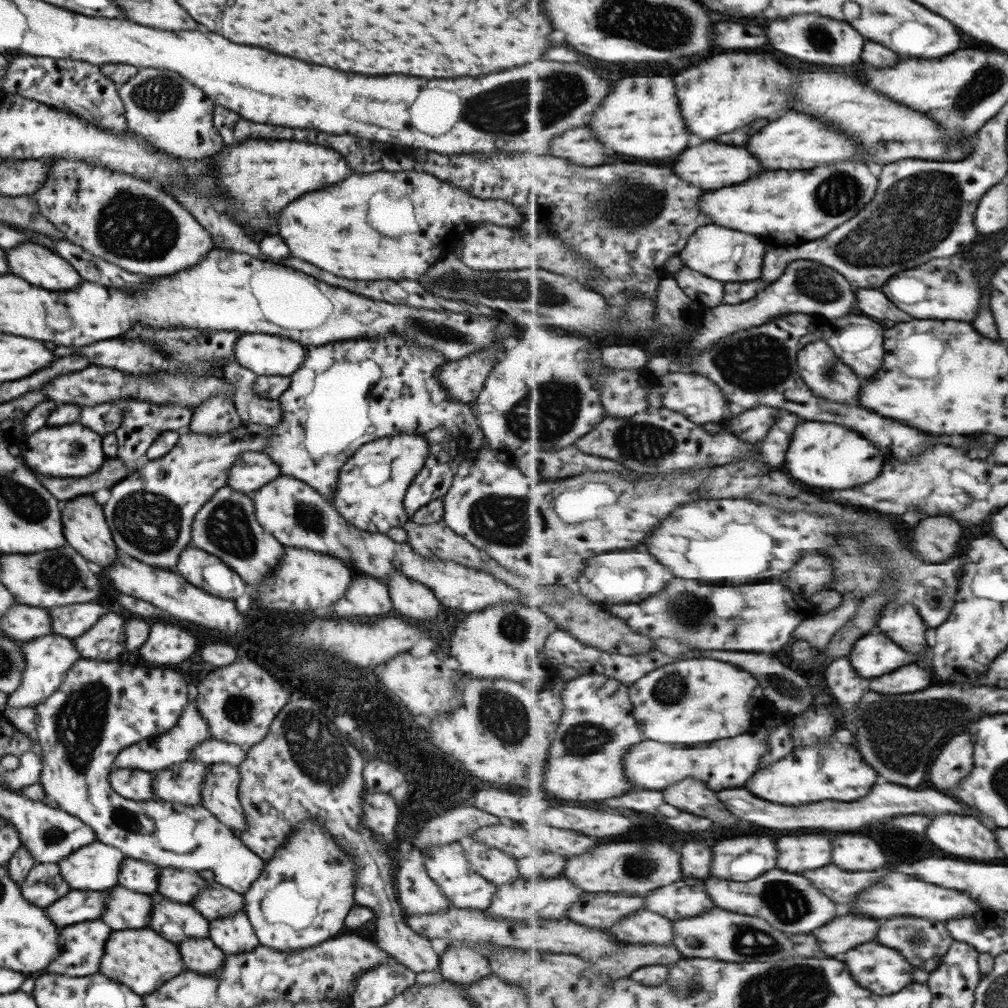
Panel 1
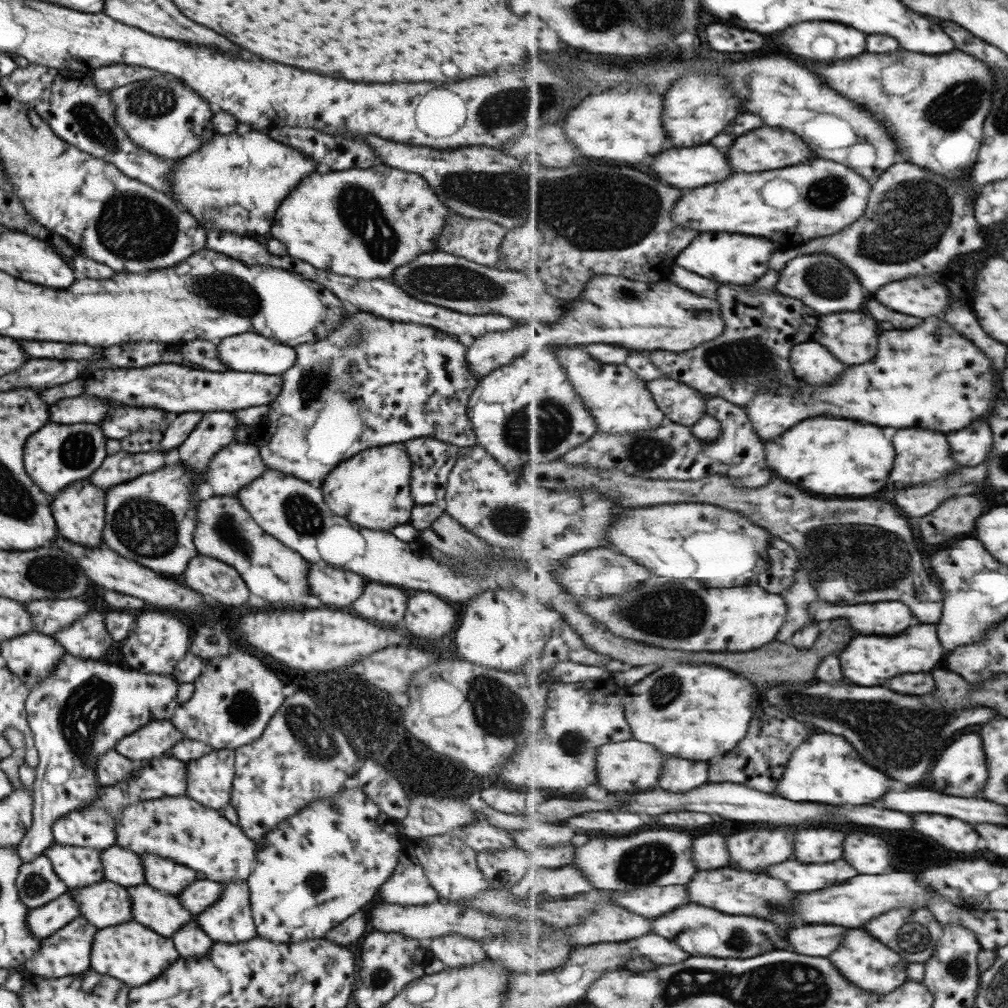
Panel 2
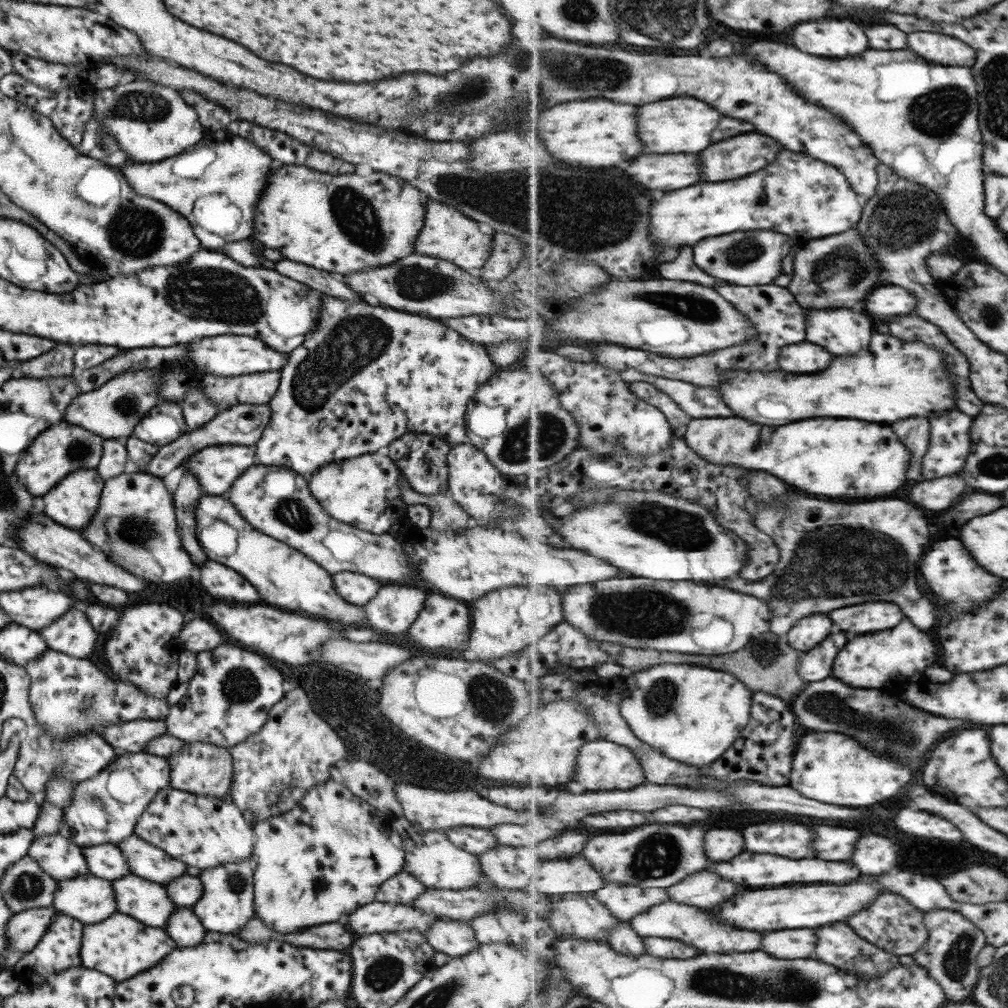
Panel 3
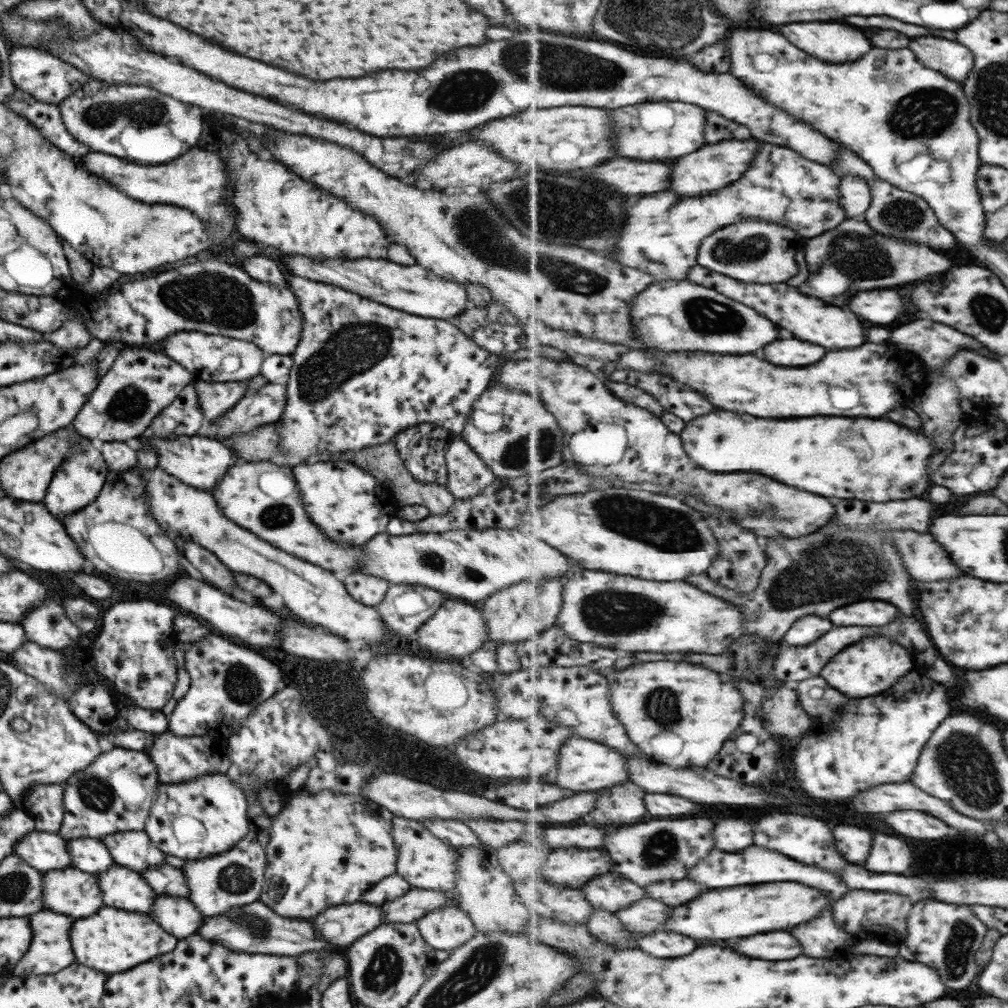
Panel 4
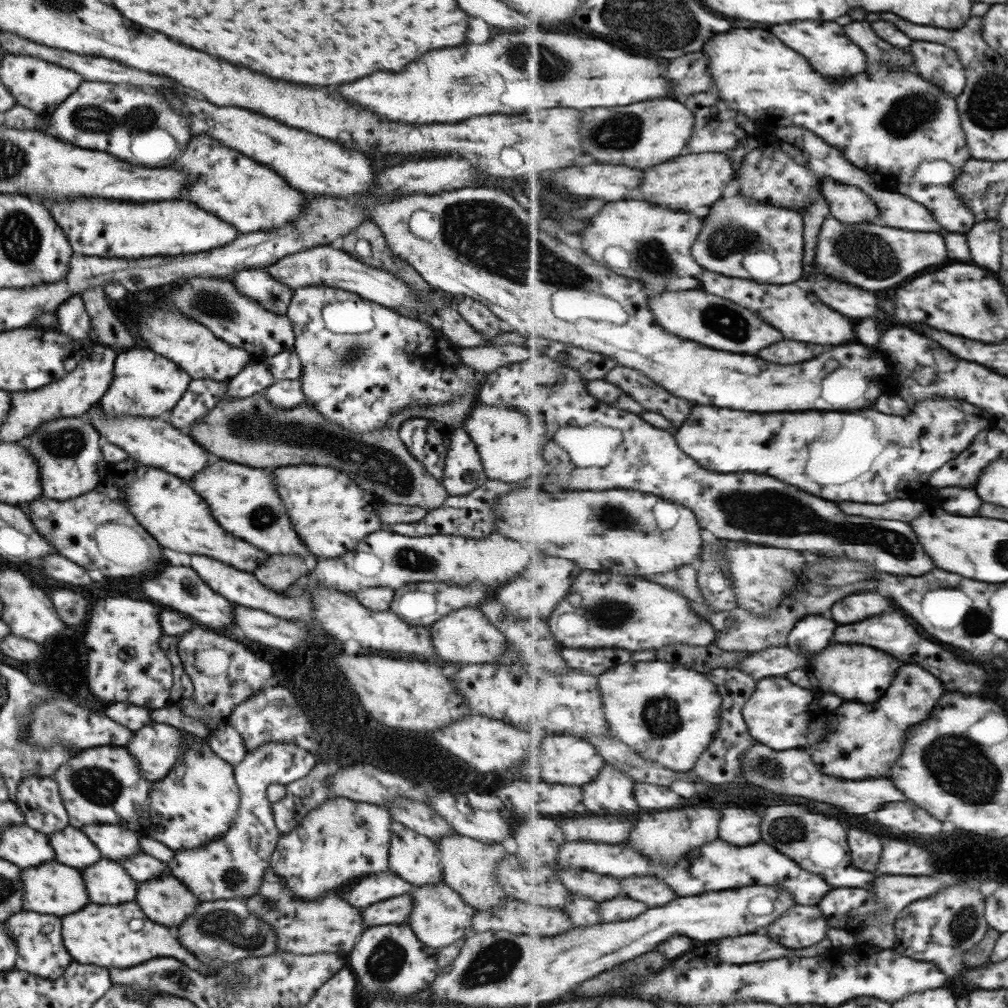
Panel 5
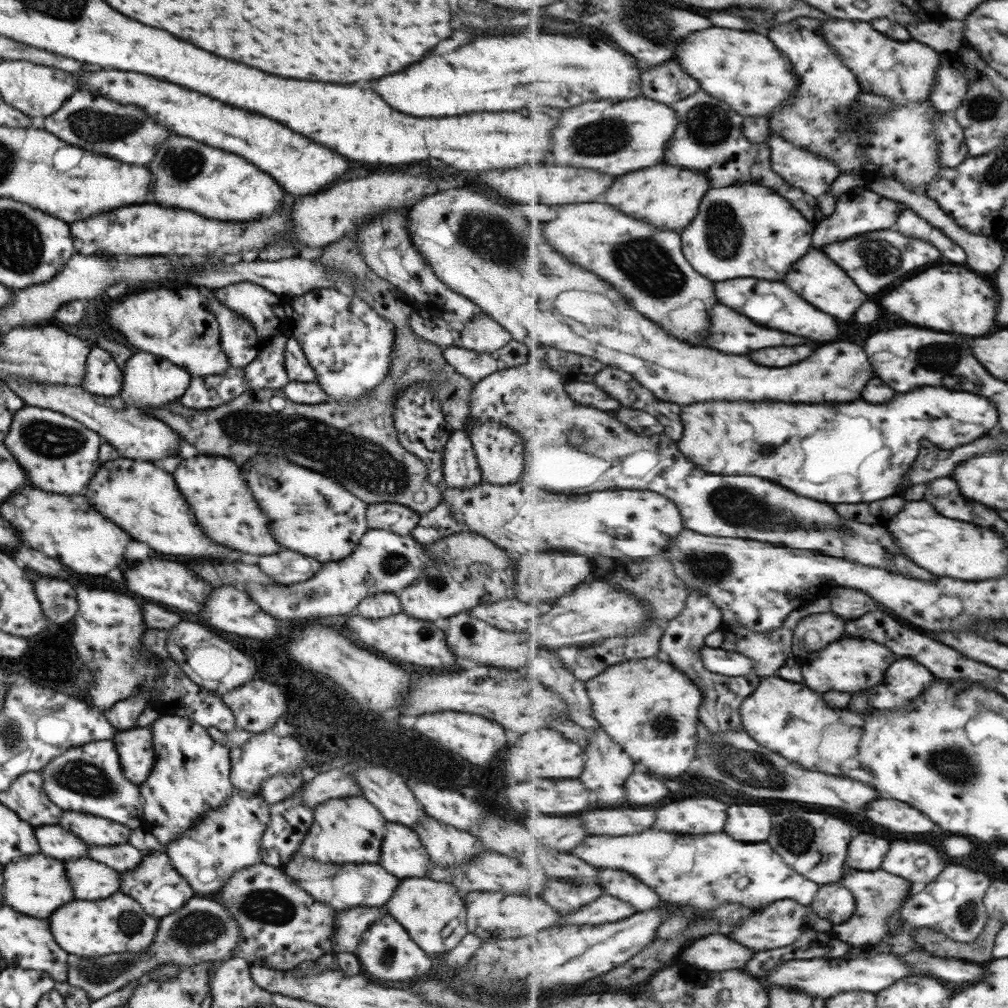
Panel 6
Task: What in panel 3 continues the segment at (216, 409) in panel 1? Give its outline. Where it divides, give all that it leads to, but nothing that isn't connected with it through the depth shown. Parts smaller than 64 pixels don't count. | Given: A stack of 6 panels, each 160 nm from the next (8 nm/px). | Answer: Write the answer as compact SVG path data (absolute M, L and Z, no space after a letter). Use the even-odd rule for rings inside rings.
M186 460L182 461L183 473L179 479L177 489L173 496L174 515L176 520L177 534L184 548L184 551L189 555L191 562L196 568L209 559L208 554L200 545L200 542L195 536L195 509L197 499L205 495L205 492L199 488L197 479L184 466Z

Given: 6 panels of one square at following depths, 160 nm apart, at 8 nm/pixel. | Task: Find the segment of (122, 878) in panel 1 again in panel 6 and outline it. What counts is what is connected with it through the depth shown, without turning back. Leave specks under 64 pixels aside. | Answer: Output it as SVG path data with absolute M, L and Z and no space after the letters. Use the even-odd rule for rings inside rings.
M58 824L34 827L33 832L39 850L45 856L63 862L87 857L88 845Z

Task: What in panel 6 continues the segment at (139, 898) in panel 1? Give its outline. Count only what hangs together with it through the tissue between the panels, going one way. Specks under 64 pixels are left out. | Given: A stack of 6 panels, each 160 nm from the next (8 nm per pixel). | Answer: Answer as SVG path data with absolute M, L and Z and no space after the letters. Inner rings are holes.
M39 852L9 861L2 865L3 904L14 911L33 918L47 918L57 907L73 900L69 881L65 880L63 861L45 856Z

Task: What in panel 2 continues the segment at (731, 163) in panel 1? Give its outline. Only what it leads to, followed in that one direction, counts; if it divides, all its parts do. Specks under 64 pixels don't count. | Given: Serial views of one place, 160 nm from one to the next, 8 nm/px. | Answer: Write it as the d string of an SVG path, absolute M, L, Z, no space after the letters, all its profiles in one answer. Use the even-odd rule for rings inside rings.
M715 146L697 148L673 148L661 152L661 160L651 164L653 174L675 188L701 188L713 182L721 182L733 174L727 154Z

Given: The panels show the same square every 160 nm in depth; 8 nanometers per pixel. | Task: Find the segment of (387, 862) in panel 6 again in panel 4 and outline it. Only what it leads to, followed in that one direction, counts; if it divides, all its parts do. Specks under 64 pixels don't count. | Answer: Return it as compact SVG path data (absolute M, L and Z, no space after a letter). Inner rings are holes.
M393 816L390 835L396 848L396 873L411 887L433 891L450 891L456 877L456 852L435 838L421 823Z

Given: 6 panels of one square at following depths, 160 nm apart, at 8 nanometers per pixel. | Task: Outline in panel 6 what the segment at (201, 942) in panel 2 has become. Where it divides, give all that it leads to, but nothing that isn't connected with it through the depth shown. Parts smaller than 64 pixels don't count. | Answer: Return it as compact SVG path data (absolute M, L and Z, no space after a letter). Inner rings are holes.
M163 851L142 852L136 868L119 873L118 876L120 877L118 891L130 896L142 906L148 916L155 917L157 920L179 910L188 898L195 896L187 881L171 868L170 858Z

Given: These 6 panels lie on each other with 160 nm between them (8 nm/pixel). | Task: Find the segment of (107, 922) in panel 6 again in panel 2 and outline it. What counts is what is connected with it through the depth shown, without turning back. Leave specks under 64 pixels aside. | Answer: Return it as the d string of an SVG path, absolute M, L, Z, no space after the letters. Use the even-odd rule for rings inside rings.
M134 920L116 924L113 928L96 929L91 946L90 968L99 974L112 976L127 986L141 986L159 976L179 956L169 938L157 936Z

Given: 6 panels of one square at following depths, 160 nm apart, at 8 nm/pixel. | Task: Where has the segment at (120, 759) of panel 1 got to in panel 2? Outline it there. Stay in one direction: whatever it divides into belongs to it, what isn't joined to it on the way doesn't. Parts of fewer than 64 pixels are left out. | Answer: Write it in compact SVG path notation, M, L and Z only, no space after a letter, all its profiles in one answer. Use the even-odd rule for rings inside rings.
M156 720L145 724L115 744L115 750L126 759L134 761L163 758L168 756L168 750L179 740L187 737L179 733L168 720Z

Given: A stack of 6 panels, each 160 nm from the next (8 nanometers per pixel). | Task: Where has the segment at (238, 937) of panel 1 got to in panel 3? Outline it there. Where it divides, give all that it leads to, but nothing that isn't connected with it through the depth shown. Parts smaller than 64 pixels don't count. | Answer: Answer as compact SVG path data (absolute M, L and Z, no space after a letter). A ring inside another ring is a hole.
M249 856L235 863L200 869L198 879L202 884L202 893L191 910L206 931L234 934L235 931L240 931L240 928L254 914L252 879L254 865Z

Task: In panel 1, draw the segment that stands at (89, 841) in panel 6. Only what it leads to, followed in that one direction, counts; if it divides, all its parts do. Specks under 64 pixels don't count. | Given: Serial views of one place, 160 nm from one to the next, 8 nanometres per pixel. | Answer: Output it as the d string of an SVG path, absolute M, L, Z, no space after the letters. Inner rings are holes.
M163 867L157 876L157 894L173 902L189 904L193 896L201 892L206 884L196 871Z

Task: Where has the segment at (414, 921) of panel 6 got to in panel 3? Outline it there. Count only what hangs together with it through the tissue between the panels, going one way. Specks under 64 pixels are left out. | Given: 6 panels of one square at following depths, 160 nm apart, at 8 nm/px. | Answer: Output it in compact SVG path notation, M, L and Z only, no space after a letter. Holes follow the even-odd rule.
M435 919L423 935L435 953L443 953L448 959L465 956L478 945L474 930L466 921Z

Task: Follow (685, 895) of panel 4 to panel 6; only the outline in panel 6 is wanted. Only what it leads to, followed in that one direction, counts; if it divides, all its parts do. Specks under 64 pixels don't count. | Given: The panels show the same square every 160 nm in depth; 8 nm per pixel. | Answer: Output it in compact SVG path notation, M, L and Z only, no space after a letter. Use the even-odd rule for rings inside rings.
M609 867L597 869L600 884L605 888L605 892L630 902L639 912L651 910L661 902L659 892L655 892L648 884L629 872L613 870Z

